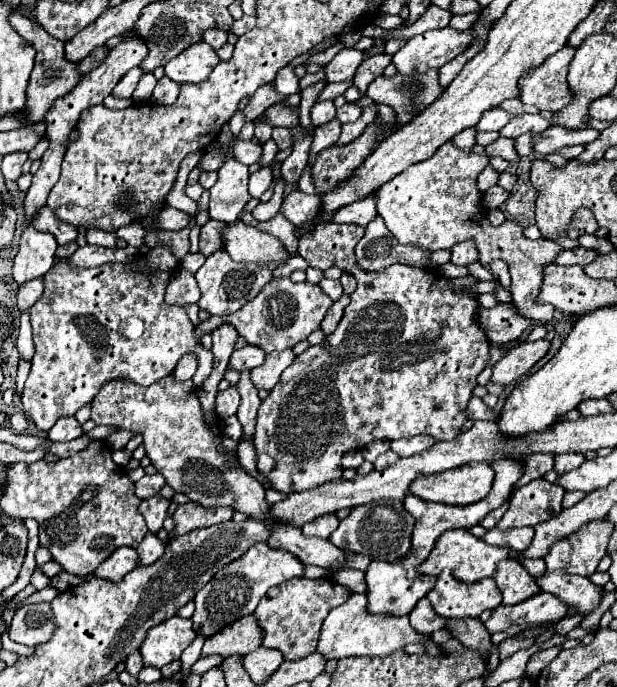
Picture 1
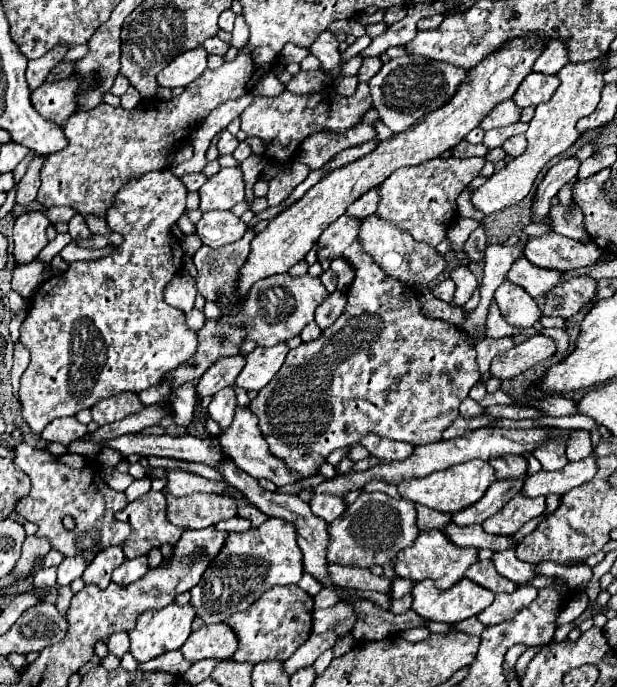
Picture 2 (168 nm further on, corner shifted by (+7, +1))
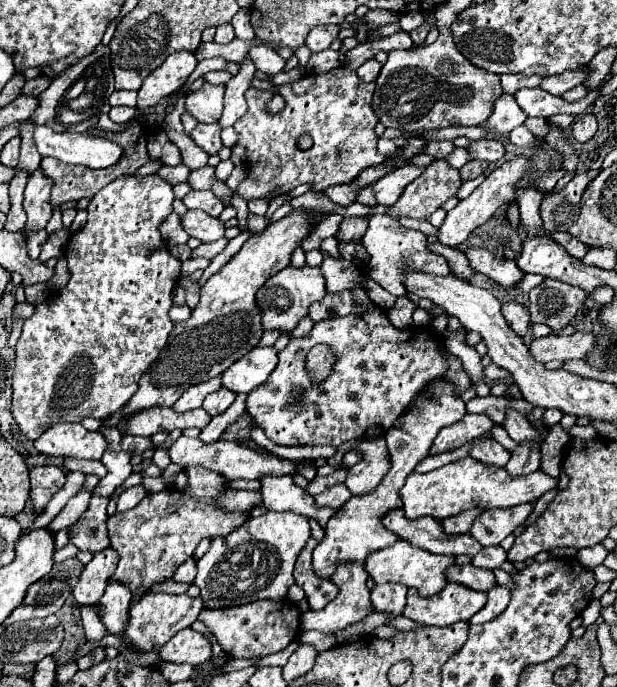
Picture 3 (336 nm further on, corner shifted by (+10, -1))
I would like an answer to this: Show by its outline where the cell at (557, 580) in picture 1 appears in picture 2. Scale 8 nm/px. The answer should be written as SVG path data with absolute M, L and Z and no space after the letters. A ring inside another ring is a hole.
M504 549L504 551L496 551L492 555L492 563L496 567L496 571L500 575L504 575L506 579L514 581L516 585L524 585L528 579L536 577L536 573L532 571L536 565L532 563L524 563L524 561L518 561L516 555L514 555L514 549Z

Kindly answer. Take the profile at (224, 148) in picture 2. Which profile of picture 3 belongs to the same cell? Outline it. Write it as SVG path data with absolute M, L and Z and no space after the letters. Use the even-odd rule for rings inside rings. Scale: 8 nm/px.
M217 123L211 125L197 125L191 131L191 139L209 155L217 155L223 149L223 141L221 141L221 127Z

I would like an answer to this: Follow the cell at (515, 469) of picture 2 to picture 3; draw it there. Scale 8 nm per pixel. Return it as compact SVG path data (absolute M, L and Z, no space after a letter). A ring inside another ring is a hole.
M487 439L487 441L477 443L471 449L469 455L473 459L477 459L477 461L481 461L485 465L493 465L493 467L505 467L509 457L511 457L511 453L503 445L499 445L495 439Z

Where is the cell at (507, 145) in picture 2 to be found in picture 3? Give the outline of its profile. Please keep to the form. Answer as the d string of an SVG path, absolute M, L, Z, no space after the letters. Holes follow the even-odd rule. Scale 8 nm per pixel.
M497 139L473 141L467 149L471 151L471 159L483 159L483 161L497 161L505 155L505 147Z

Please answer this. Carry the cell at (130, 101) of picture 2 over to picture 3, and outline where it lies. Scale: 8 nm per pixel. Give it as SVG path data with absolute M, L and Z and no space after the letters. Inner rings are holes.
M121 105L121 107L111 107L109 117L111 117L111 121L115 121L115 123L125 123L125 121L129 121L135 113L137 113L137 107L125 107L125 105Z

